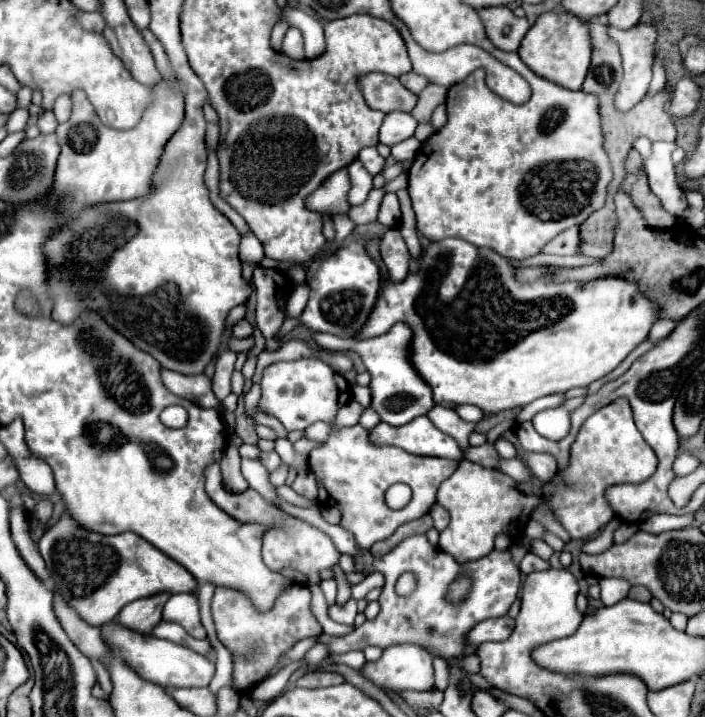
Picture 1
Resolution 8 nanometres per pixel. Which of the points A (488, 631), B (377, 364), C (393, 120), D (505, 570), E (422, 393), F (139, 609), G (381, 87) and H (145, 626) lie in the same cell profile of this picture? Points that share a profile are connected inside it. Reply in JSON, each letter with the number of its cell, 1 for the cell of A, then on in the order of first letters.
{"A":1,"B":2,"C":3,"D":4,"E":2,"F":5,"G":6,"H":5}

